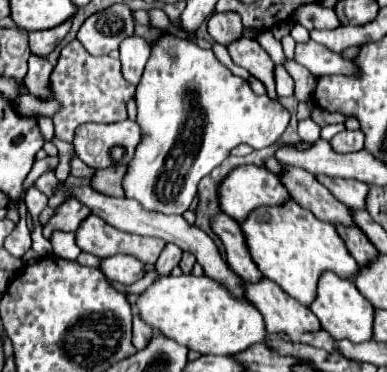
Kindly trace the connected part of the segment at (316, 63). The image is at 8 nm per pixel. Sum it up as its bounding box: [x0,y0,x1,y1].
[294,40,358,76]

